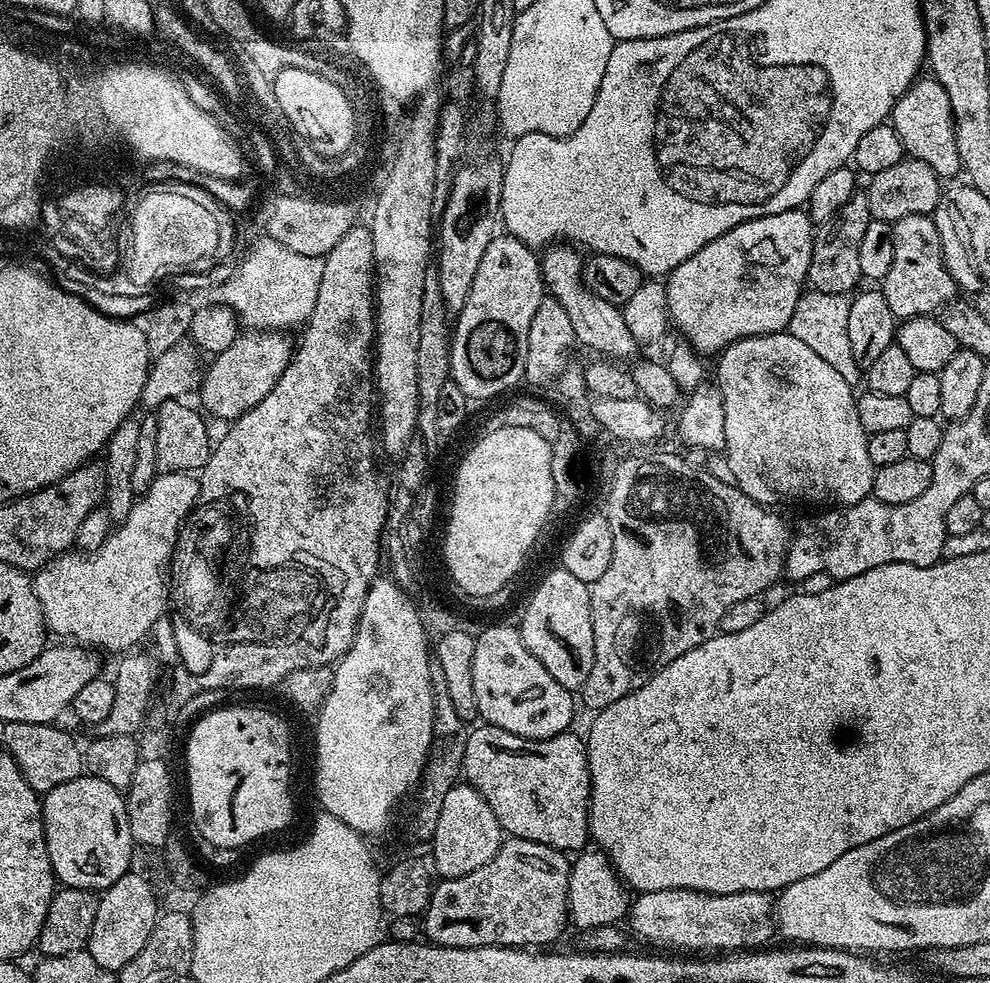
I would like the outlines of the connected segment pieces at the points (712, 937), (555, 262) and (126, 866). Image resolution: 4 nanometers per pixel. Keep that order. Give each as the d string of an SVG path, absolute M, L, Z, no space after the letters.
M689 888L642 892L630 906L631 931L652 944L666 944L672 950L690 948L694 954L718 954L723 950L756 950L767 945L774 936L774 900L766 892L739 892L738 894L714 894L695 892Z
M556 242L551 246L545 247L542 252L542 271L544 273L544 283L547 291L550 293L551 299L557 300L562 306L562 310L566 310L566 314L570 314L570 326L574 326L574 334L577 341L588 348L594 348L596 353L603 354L608 358L620 358L616 356L632 356L637 355L638 341L632 337L630 326L626 326L626 318L623 311L617 305L611 304L606 298L602 298L586 283L586 260L580 257L581 249L573 246L568 242Z
M81 774L78 778L62 782L62 786L54 786L54 790L43 793L42 807L46 850L50 854L52 872L63 887L103 890L118 882L118 878L125 876L133 867L134 841L128 821L128 806L121 789L110 786L110 782L102 782L102 778L97 776Z

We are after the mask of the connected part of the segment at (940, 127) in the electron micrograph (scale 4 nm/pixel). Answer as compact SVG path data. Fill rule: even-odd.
M934 78L917 79L915 84L904 91L902 98L892 108L890 123L898 138L902 138L905 153L911 159L926 162L941 178L960 176L962 165L956 141L956 122L946 90Z

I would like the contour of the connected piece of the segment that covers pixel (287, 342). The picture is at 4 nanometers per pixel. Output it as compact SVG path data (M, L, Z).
M248 330L237 336L233 343L214 356L208 373L204 372L199 381L200 400L204 403L203 411L209 417L217 416L220 420L231 422L246 414L284 376L286 366L294 355L294 340L291 335L280 330Z

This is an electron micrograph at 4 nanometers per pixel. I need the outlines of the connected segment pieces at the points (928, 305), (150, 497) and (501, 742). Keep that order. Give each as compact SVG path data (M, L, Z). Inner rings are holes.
M931 215L898 218L894 230L894 262L890 274L882 281L882 291L897 321L912 320L915 316L932 316L948 308L958 296L958 285L944 264L938 226Z
M187 472L157 475L154 483L139 493L124 524L115 525L100 548L87 554L80 550L69 550L54 557L37 571L34 576L36 597L44 611L47 631L57 632L60 638L67 638L89 650L105 648L108 652L124 654L135 649L132 647L159 622L164 606L166 610L166 569L180 529L193 514L192 497L197 494L196 486L199 482L195 475Z
M481 723L462 740L464 759L462 776L467 783L486 798L494 818L509 837L530 842L551 844L553 848L580 850L590 840L590 805L592 803L592 774L588 768L586 744L573 734L563 732L545 740L527 740L518 734L510 734L493 724Z

